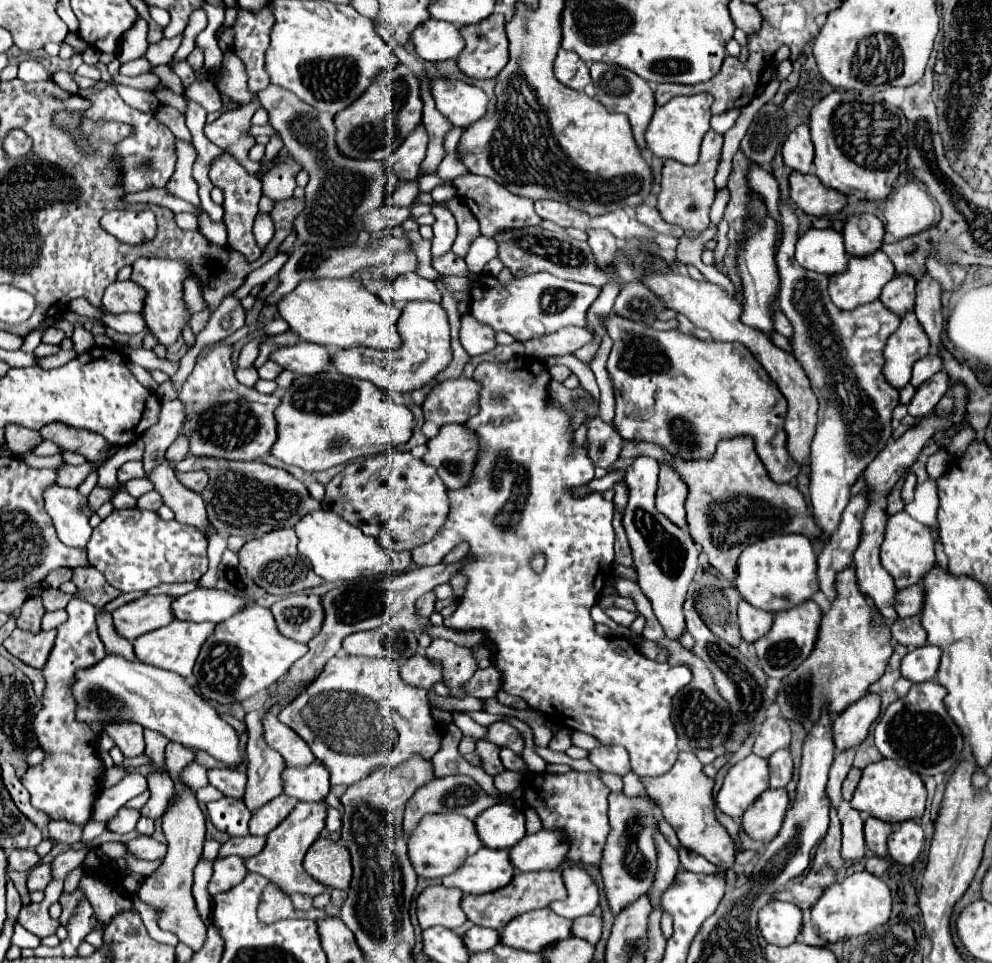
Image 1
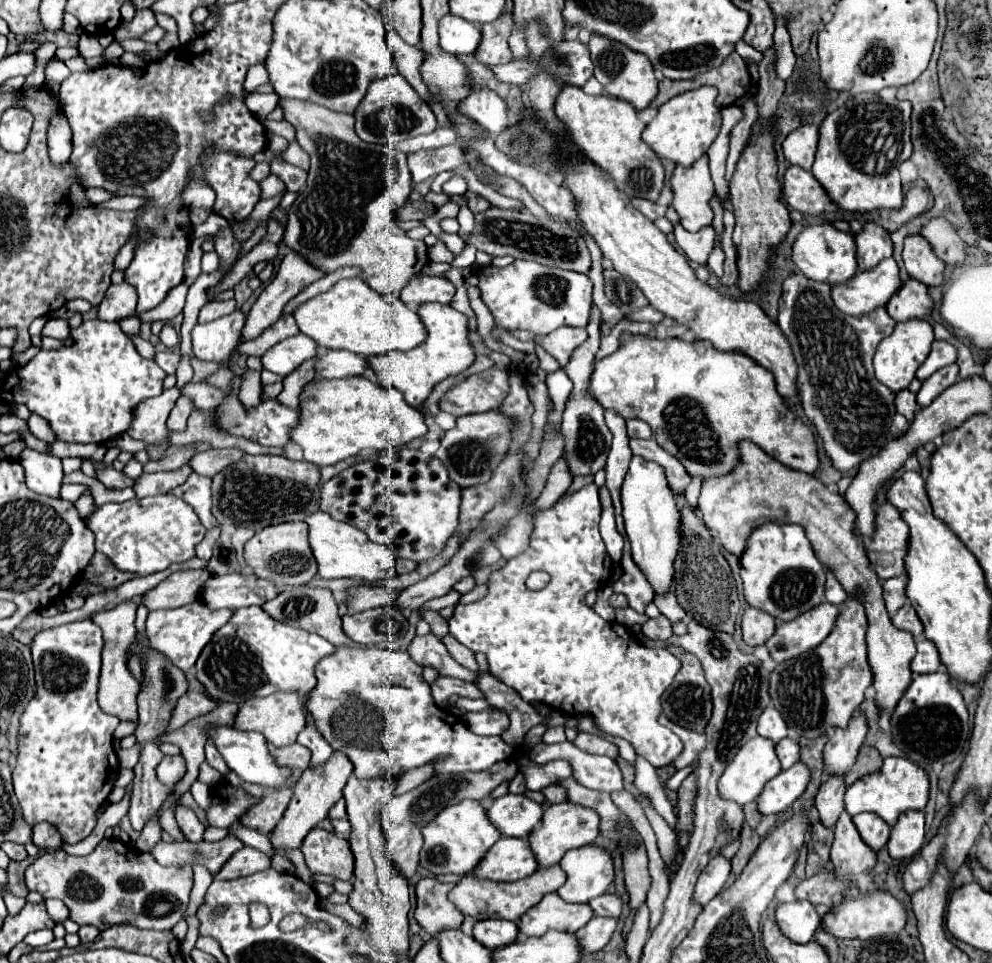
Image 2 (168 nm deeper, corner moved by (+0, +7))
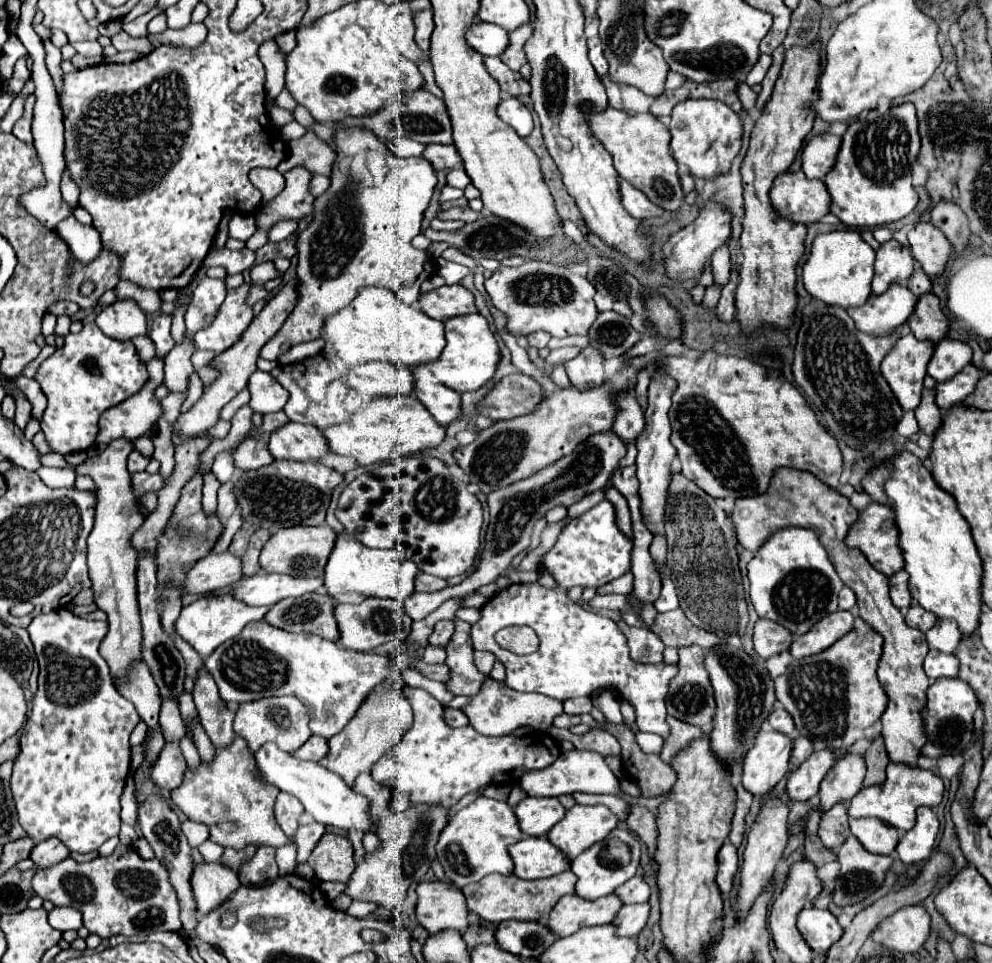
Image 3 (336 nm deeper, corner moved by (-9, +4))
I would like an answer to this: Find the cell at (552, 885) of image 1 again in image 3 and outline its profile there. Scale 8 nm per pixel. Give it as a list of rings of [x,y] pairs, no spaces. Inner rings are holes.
[[[563,871],[547,879],[537,881],[525,881],[513,875],[487,875],[481,881],[469,883],[463,887],[463,895],[467,899],[469,911],[477,913],[487,923],[501,923],[505,919],[517,919],[517,921],[543,921],[553,905],[563,897],[575,893],[575,875],[573,871]]]

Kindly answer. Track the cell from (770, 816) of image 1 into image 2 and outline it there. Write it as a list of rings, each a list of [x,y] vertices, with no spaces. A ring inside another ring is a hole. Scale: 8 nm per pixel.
[[[796,762],[792,768],[782,770],[776,778],[772,778],[764,792],[758,796],[758,808],[762,814],[782,814],[786,812],[794,800],[798,800],[810,782],[810,770],[806,764]]]

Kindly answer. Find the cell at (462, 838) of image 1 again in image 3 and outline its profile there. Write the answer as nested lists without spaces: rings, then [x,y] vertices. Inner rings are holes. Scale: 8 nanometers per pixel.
[[[479,797],[469,807],[457,811],[441,831],[437,841],[437,861],[441,863],[447,879],[459,887],[475,883],[489,873],[509,875],[513,871],[513,863],[507,847],[517,843],[521,837],[523,833],[517,825],[515,813],[507,803]]]

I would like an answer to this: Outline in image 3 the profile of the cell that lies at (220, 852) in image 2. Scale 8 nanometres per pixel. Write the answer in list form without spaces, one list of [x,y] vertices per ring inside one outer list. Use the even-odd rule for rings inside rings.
[[[221,861],[195,863],[189,883],[199,915],[205,915],[211,909],[215,909],[221,901],[225,901],[225,897],[231,897],[231,893],[241,885],[237,873]]]

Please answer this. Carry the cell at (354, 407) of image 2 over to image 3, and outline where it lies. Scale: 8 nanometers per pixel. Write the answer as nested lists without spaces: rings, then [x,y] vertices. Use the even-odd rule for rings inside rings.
[[[393,395],[393,397],[377,397],[373,401],[369,401],[365,407],[359,409],[359,415],[353,415],[353,419],[349,423],[341,423],[341,425],[333,425],[329,429],[321,431],[323,437],[327,439],[329,451],[335,455],[347,455],[353,457],[357,461],[357,465],[371,465],[377,461],[387,461],[387,459],[399,459],[399,457],[407,457],[413,453],[419,453],[423,449],[431,449],[437,447],[443,439],[445,439],[445,427],[441,427],[431,415],[429,411],[413,397],[413,395]]]

